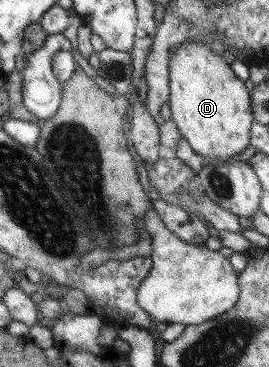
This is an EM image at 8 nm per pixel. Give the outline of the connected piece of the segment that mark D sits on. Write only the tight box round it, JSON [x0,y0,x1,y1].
[170,43,251,158]

